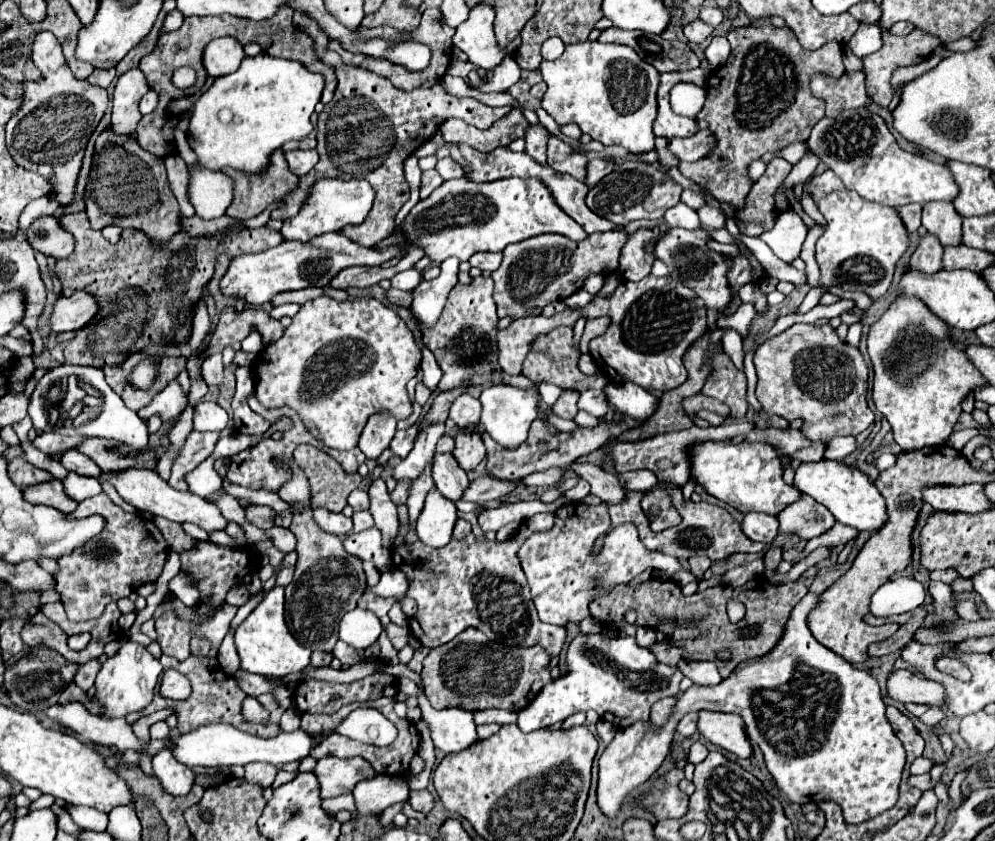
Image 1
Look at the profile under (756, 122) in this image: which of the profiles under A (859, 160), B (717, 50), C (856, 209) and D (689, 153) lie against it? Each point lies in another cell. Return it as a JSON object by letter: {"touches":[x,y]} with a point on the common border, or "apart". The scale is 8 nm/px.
{"A":{"touches":[812,127]},"B":{"touches":[728,56]},"C":"apart","D":{"touches":[707,153]}}

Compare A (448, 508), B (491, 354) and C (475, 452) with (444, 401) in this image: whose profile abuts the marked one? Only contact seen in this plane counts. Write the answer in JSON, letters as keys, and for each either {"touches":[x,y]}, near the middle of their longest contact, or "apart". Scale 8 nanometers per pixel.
{"A":"apart","B":{"touches":[453,389]},"C":"apart"}

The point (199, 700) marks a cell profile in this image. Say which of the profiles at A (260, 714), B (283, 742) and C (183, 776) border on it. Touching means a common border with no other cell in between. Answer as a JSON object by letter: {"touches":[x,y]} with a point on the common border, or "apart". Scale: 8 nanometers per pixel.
{"A":{"touches":[240,708]},"B":{"touches":[219,722]},"C":"apart"}

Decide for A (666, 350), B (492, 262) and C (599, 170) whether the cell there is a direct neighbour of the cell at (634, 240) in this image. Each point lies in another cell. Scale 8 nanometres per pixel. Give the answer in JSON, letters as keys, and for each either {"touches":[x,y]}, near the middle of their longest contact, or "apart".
{"A":{"touches":[638,280]},"B":"apart","C":"apart"}

